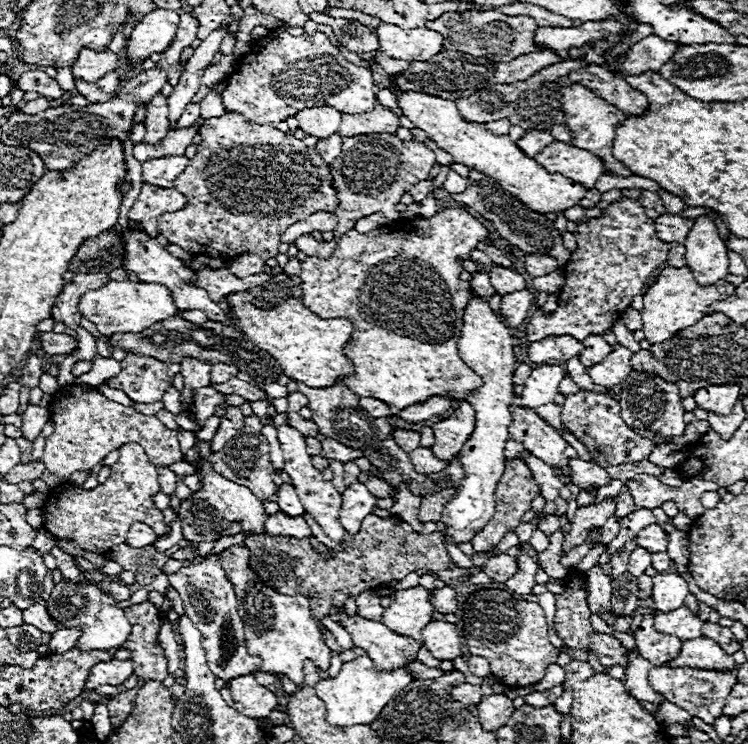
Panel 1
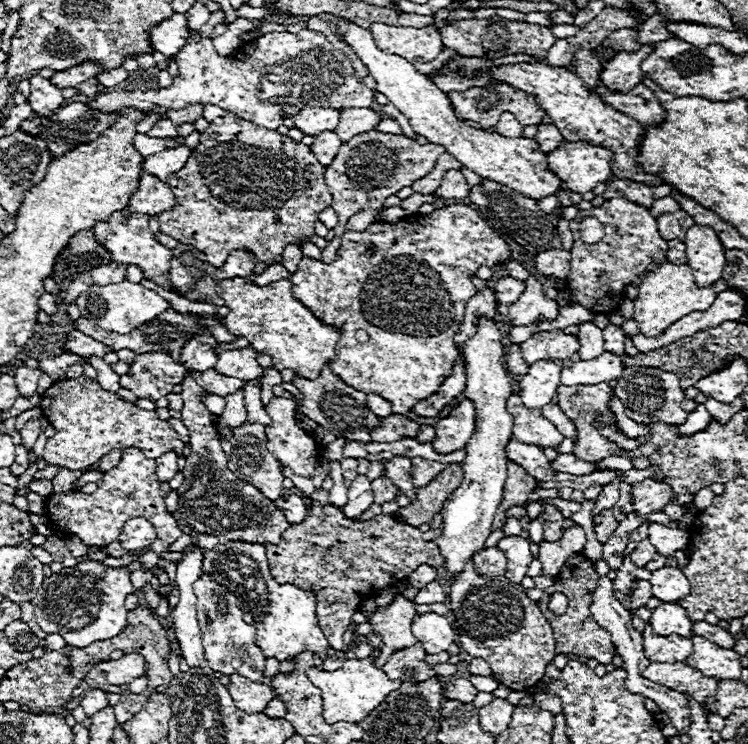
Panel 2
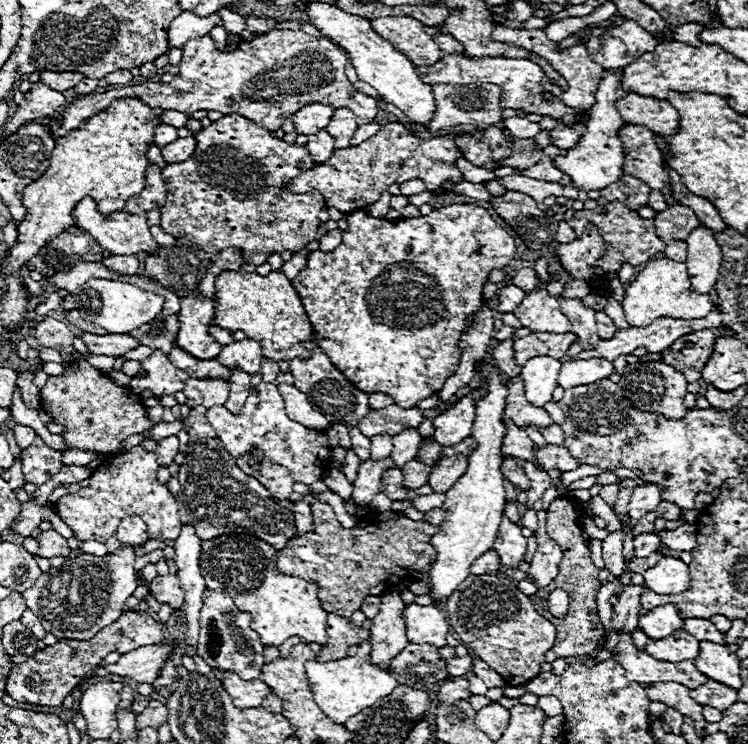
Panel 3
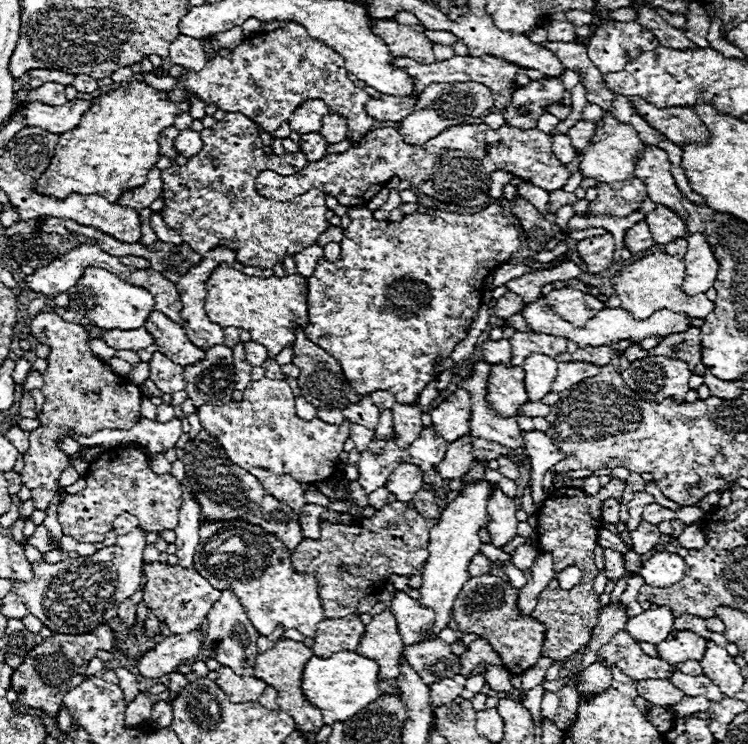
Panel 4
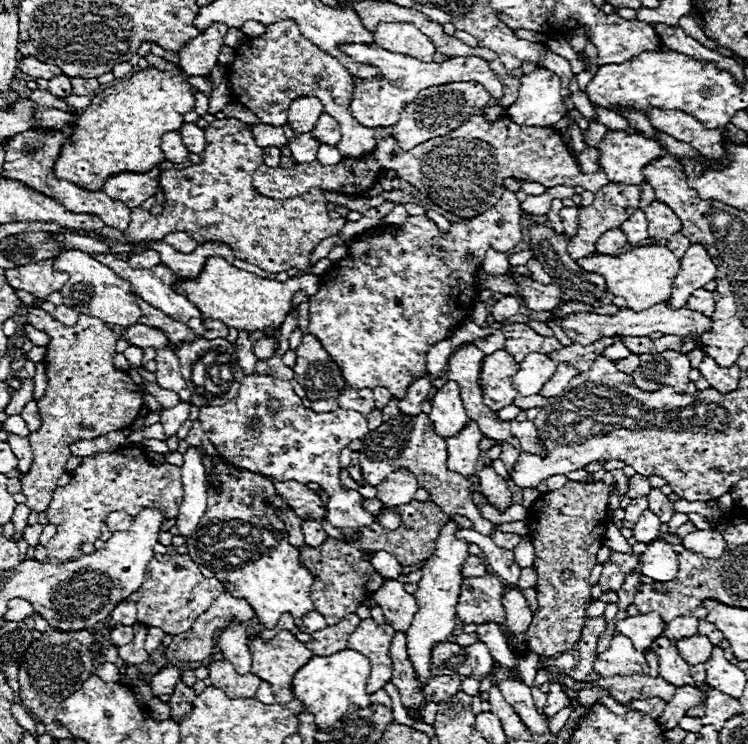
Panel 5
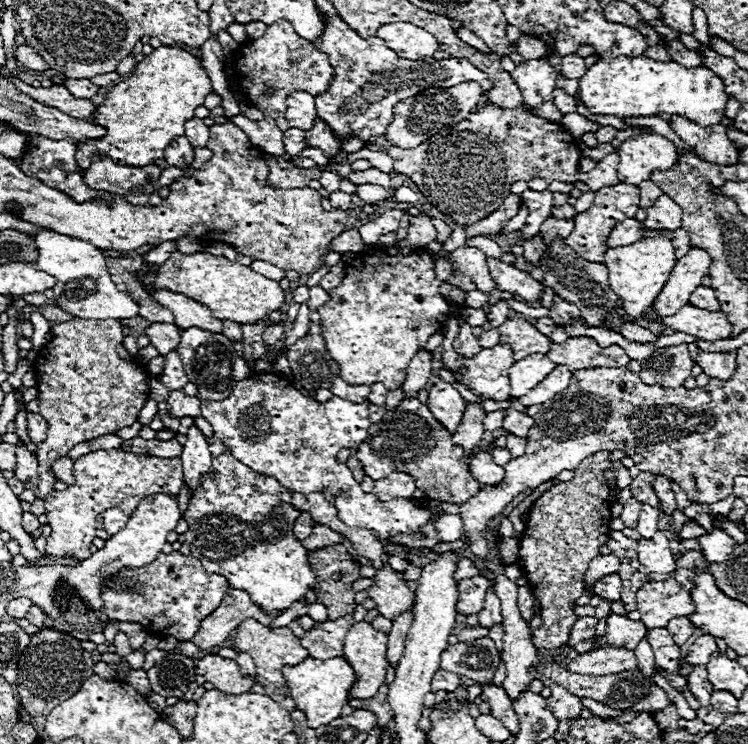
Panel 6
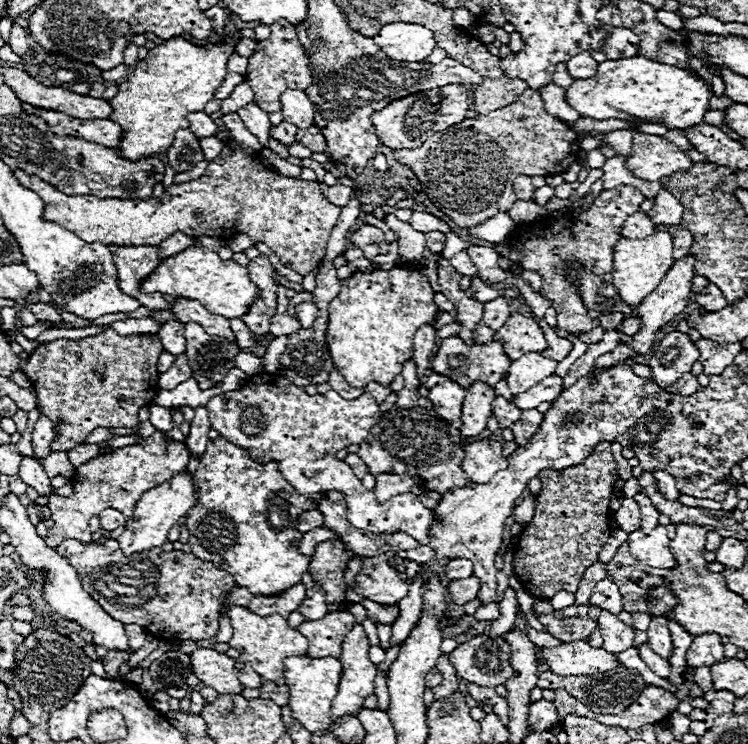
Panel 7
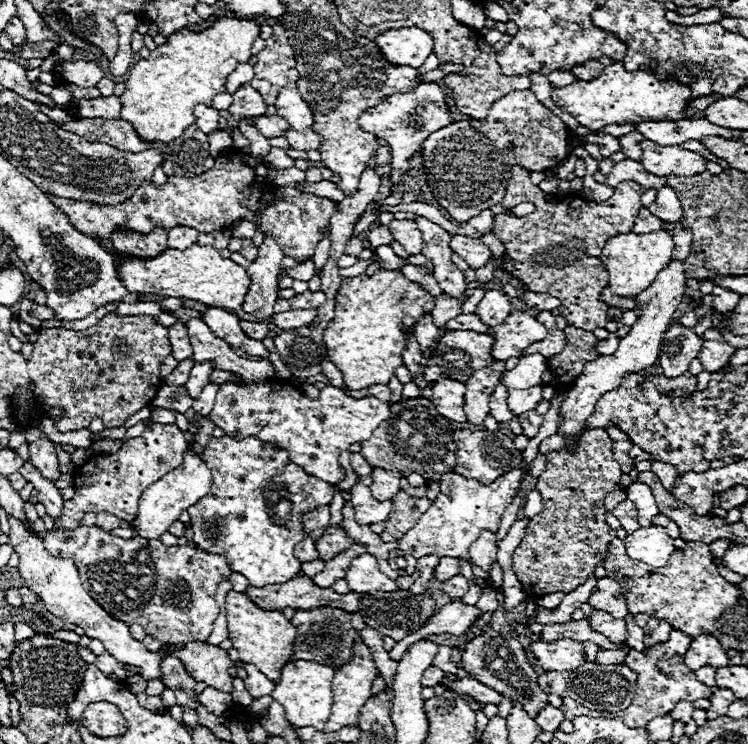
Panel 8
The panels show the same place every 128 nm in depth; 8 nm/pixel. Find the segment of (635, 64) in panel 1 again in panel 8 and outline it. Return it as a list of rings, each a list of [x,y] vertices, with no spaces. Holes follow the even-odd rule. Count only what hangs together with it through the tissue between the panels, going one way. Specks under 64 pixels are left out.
[[[642,140],[640,164],[648,174],[654,176],[694,176],[706,172],[706,164],[700,154],[684,150],[680,146],[658,146],[650,140]]]

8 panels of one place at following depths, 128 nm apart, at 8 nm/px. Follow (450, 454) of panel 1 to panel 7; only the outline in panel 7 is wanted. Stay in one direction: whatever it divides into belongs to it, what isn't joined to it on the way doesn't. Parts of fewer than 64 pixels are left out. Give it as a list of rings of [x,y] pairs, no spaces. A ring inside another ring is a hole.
[[[446,380],[442,384],[436,384],[434,388],[430,388],[428,400],[432,402],[434,410],[446,420],[450,422],[454,428],[460,428],[460,412],[462,412],[462,402],[464,402],[466,390],[462,386],[458,386],[452,380]]]

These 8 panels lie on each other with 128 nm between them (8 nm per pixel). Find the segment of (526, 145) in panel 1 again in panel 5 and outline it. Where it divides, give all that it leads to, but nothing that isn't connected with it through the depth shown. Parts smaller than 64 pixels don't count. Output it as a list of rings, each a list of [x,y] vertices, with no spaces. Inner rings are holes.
[[[590,122],[588,130],[584,130],[584,132],[582,132],[582,136],[584,136],[584,144],[586,144],[586,146],[596,146],[596,144],[604,138],[606,130],[608,130],[608,128],[606,128],[604,124]]]

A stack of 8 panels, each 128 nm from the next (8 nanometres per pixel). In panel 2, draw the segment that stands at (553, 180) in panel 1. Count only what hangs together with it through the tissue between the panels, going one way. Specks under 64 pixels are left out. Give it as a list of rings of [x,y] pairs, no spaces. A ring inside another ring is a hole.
[[[348,20],[338,22],[338,32],[354,48],[354,52],[360,56],[360,60],[366,64],[370,76],[376,78],[376,90],[382,92],[412,124],[414,132],[428,138],[428,142],[444,146],[448,154],[452,154],[462,166],[476,172],[482,178],[500,182],[510,186],[514,192],[532,198],[542,200],[546,196],[554,196],[558,188],[564,184],[546,164],[546,154],[538,150],[538,144],[534,138],[506,138],[490,130],[480,130],[468,126],[464,120],[460,120],[454,114],[454,108],[448,100],[448,96],[438,90],[424,74],[420,74],[408,60],[382,52],[372,34]]]

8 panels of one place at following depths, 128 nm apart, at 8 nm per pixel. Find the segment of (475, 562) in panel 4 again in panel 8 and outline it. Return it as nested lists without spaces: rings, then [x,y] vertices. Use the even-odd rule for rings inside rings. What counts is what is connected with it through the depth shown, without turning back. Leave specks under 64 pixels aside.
[[[450,556],[440,558],[440,564],[436,566],[434,572],[436,572],[436,574],[434,574],[436,580],[446,582],[446,578],[452,578],[452,576],[460,574],[460,560],[458,560],[458,558],[450,558]]]

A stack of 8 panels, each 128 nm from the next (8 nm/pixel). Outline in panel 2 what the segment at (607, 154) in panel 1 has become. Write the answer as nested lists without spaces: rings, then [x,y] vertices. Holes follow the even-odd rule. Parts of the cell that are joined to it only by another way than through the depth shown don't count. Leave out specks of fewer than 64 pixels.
[[[514,64],[514,66],[496,66],[490,74],[498,82],[506,82],[516,90],[528,92],[536,96],[536,102],[546,110],[546,114],[554,120],[556,128],[568,142],[592,142],[594,146],[606,146],[612,150],[610,168],[616,178],[628,178],[632,182],[642,182],[648,186],[658,186],[662,180],[658,176],[646,174],[640,166],[636,166],[636,144],[642,138],[642,124],[634,118],[620,114],[612,106],[604,104],[598,94],[592,94],[586,84],[572,72],[564,68],[554,68],[548,64]]]

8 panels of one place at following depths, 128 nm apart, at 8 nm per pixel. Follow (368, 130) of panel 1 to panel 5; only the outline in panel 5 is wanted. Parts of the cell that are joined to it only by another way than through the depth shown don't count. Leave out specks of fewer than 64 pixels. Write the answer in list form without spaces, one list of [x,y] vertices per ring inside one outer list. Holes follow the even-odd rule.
[[[322,114],[322,118],[318,118],[318,126],[314,128],[314,138],[318,138],[318,142],[322,142],[322,144],[336,146],[340,142],[338,122],[334,122],[334,118],[330,118],[330,114]]]

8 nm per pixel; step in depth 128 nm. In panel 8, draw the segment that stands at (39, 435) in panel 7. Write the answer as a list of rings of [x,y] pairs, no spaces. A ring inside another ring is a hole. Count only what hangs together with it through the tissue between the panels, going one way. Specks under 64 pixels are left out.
[[[46,436],[38,442],[30,444],[30,462],[40,470],[44,478],[50,478],[52,482],[60,478],[58,470],[58,458],[56,458],[56,444],[48,440]]]

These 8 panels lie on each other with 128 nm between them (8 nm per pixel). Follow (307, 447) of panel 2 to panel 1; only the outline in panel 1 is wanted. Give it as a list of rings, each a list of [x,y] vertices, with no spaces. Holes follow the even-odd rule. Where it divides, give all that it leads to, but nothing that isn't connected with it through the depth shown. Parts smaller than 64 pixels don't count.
[[[284,424],[278,428],[278,440],[280,440],[280,446],[284,450],[284,472],[290,476],[292,480],[292,486],[294,486],[297,495],[303,505],[306,514],[310,514],[316,522],[318,522],[322,532],[334,540],[336,544],[340,544],[344,540],[344,530],[338,520],[338,510],[340,510],[340,504],[342,503],[341,495],[338,493],[332,481],[326,481],[320,470],[316,470],[310,462],[310,454],[306,452],[306,442],[304,442],[304,436]]]

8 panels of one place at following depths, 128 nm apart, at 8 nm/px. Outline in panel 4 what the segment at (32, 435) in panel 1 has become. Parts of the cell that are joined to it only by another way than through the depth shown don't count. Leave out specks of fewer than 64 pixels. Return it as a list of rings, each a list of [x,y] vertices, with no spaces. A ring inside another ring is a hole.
[[[12,426],[12,428],[6,432],[6,438],[14,444],[14,448],[16,448],[20,454],[24,454],[24,452],[28,450],[28,436],[30,436],[30,432],[26,432],[26,430],[18,428],[18,426]]]

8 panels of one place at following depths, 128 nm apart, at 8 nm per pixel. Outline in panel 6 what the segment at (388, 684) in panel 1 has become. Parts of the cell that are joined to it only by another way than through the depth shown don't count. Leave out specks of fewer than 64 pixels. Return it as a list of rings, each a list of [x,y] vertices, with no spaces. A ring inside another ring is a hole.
[[[344,656],[332,658],[332,660],[318,660],[318,658],[306,658],[298,666],[288,666],[284,670],[284,678],[290,688],[290,696],[296,702],[296,708],[306,712],[308,716],[308,726],[310,728],[320,728],[330,724],[332,720],[340,718],[342,706],[348,702],[348,692],[358,680],[358,674],[354,668],[348,664]]]

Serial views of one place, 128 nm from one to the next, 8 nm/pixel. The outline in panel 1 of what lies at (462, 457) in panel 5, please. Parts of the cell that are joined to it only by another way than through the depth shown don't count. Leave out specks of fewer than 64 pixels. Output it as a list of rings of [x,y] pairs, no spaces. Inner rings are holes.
[[[448,488],[448,490],[442,490],[442,492],[430,496],[430,498],[424,498],[420,512],[418,512],[418,518],[422,522],[440,522],[442,510],[452,496],[454,496],[454,488]]]

